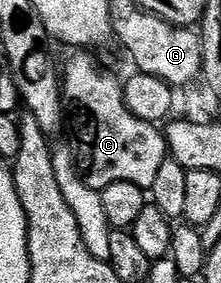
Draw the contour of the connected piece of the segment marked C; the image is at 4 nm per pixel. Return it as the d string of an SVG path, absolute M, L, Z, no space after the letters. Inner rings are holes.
M89 52L79 53L79 57L64 65L60 93L82 124L78 153L76 149L76 164L82 181L99 191L112 187L112 183L136 183L136 187L149 191L152 183L156 183L160 167L168 159L165 132L153 121L136 119L136 115L128 111L120 81L105 73L89 57Z

